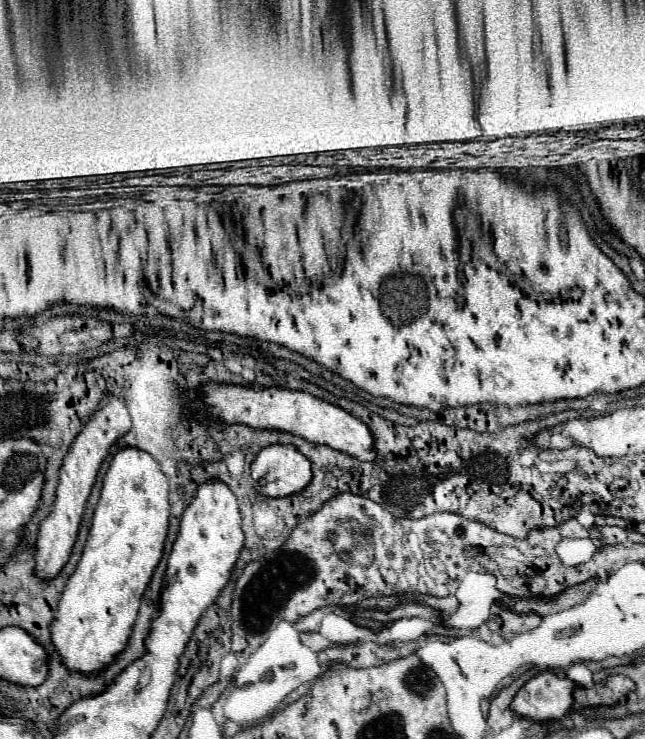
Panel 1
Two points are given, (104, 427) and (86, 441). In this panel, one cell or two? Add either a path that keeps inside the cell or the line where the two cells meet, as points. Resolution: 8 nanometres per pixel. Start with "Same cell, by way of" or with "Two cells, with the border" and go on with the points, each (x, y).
Same cell, by way of (96, 424)

